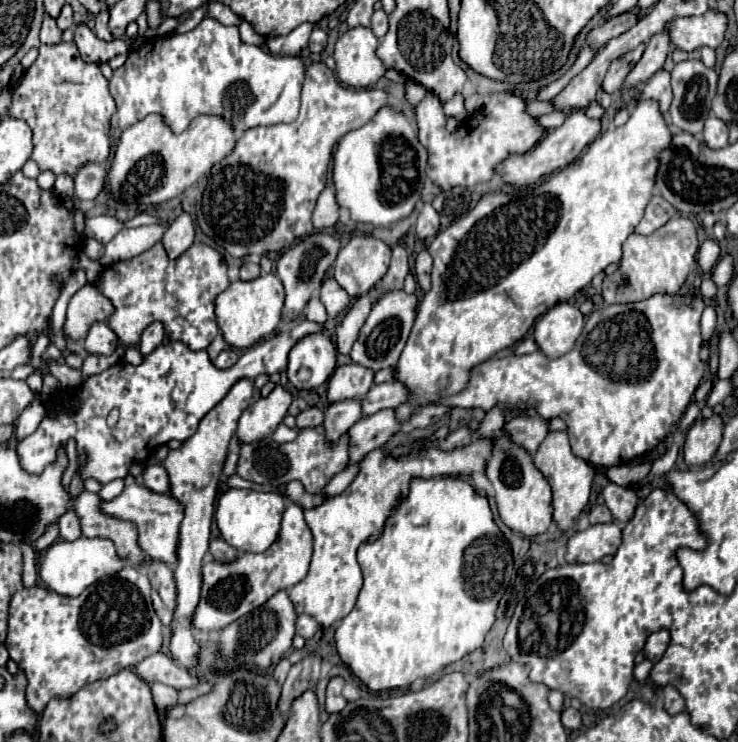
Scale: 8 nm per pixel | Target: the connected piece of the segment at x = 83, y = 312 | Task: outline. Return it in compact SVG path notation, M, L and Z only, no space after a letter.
M85 284L79 292L75 292L75 296L69 302L63 332L73 340L81 340L87 336L89 324L107 320L111 312L113 304L109 304L109 298L101 296L95 284Z

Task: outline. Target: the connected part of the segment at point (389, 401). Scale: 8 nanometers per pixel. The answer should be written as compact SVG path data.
M399 380L377 384L371 388L371 392L363 398L363 416L375 414L383 408L397 408L409 400L409 388L401 384Z

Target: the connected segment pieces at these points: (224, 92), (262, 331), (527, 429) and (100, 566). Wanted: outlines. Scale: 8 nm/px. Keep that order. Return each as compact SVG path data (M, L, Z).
M203 18L203 22L193 32L143 44L141 48L131 52L121 68L113 72L109 90L117 102L117 112L111 118L111 126L115 130L125 130L151 112L159 112L173 132L183 132L199 114L223 116L233 124L235 132L265 124L293 122L299 114L303 78L305 64L299 56L269 56L269 52L259 46L243 44L237 26L223 26L213 18Z
M261 274L251 282L233 282L223 294L217 296L217 324L225 342L233 348L251 348L261 338L269 336L281 320L285 290L275 274Z
M519 416L513 418L511 422L507 422L507 432L511 434L513 442L525 446L531 454L537 452L539 444L545 440L547 432L549 432L549 420L541 418L541 416Z
M77 538L73 542L63 542L57 540L51 548L45 550L41 566L39 566L39 576L51 592L63 594L63 596L79 596L87 586L97 582L99 578L111 576L113 572L119 572L127 560L117 556L117 548L109 538Z

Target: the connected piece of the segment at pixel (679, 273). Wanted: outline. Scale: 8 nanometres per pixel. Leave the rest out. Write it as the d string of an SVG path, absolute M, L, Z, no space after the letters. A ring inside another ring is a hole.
M673 216L665 226L649 236L631 234L623 244L623 258L617 272L609 280L607 288L601 292L605 304L629 304L637 300L647 300L653 294L675 296L695 264L697 248L699 242L695 224L683 216Z

